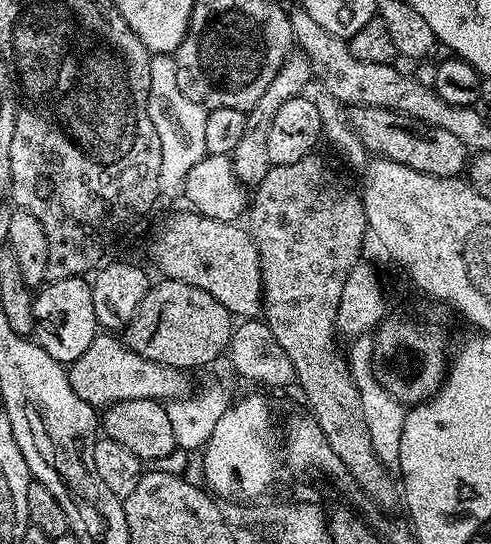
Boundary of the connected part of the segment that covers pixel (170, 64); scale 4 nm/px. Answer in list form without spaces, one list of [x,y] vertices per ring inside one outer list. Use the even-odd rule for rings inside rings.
[[[156,54],[150,62],[150,90],[148,91],[148,113],[154,130],[158,130],[158,142],[162,142],[162,170],[160,191],[179,193],[188,180],[190,170],[208,155],[206,150],[206,118],[209,109],[190,102],[182,90],[178,90],[176,58],[172,54]]]

